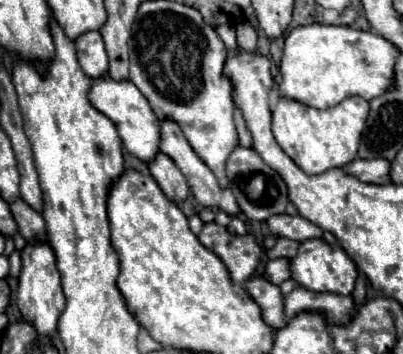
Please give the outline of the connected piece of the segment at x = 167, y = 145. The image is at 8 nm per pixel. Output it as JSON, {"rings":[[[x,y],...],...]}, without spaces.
{"rings":[[[160,120],[160,152],[168,154],[168,156],[176,162],[176,166],[178,166],[178,168],[182,170],[182,174],[186,176],[186,180],[188,180],[188,184],[190,184],[194,196],[196,196],[196,200],[198,200],[202,206],[220,206],[220,208],[226,210],[228,214],[238,216],[240,208],[238,208],[238,204],[236,204],[232,192],[230,192],[228,188],[222,190],[222,188],[218,186],[216,176],[214,176],[212,170],[196,156],[196,152],[192,150],[192,146],[188,144],[188,140],[186,140],[186,136],[182,134],[180,126],[178,126],[174,120]]]}

